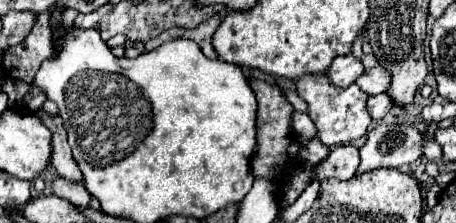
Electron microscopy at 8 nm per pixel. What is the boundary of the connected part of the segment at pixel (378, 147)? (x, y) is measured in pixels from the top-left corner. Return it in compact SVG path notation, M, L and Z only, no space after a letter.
M377 124L359 150L361 164L357 174L377 168L405 168L413 164L423 154L423 138L425 136L409 124Z

